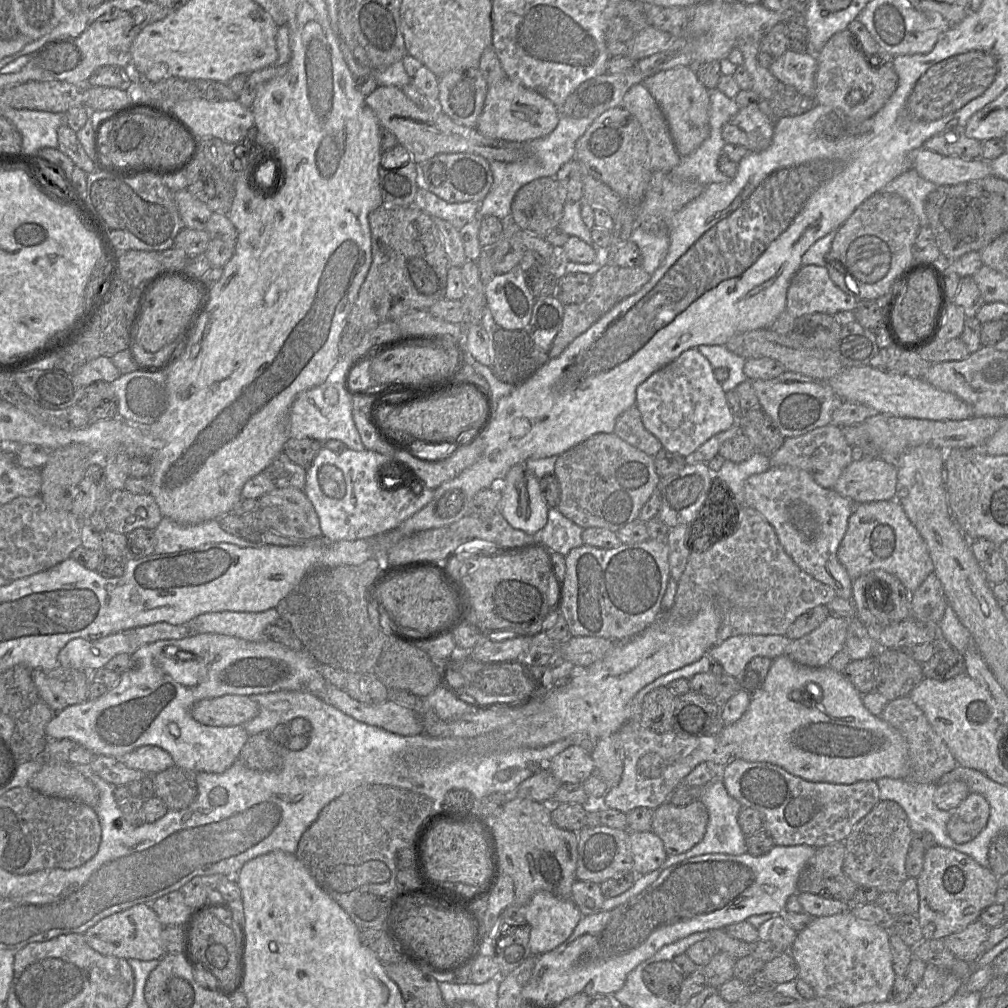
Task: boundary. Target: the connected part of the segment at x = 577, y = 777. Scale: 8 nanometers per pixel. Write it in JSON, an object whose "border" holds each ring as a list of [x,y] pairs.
{"border":[[[571,745],[554,756],[546,764],[546,769],[560,783],[582,784],[593,774],[595,764],[578,745]]]}

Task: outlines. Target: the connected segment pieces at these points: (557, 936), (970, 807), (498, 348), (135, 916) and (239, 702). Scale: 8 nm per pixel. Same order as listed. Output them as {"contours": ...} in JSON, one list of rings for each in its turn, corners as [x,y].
{"contours":[[[[539,891],[523,907],[523,916],[530,927],[531,954],[538,956],[563,944],[574,931],[582,914],[572,898],[562,899],[549,892]]],[[[969,793],[954,810],[947,823],[949,837],[958,844],[973,840],[986,826],[990,816],[988,801],[981,795]]],[[[492,325],[494,359],[489,366],[500,381],[518,387],[548,360],[548,353],[537,347],[525,330],[506,330]]],[[[139,904],[104,918],[83,935],[87,944],[102,955],[151,961],[167,954],[161,939],[163,927],[149,904]]],[[[247,695],[202,699],[191,707],[191,715],[196,721],[217,727],[243,725],[256,717],[258,711],[258,704]]]]}

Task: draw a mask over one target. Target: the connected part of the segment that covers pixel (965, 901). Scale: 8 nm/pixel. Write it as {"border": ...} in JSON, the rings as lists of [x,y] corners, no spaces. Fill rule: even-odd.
{"border":[[[935,845],[924,855],[923,869],[917,877],[919,909],[917,918],[925,938],[943,940],[977,921],[981,912],[995,903],[998,877],[970,856]]]}

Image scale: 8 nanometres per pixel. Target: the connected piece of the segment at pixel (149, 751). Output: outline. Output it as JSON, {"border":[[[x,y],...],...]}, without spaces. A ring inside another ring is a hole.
{"border":[[[146,745],[138,747],[119,758],[127,767],[157,774],[174,765],[173,758],[164,749]]]}

